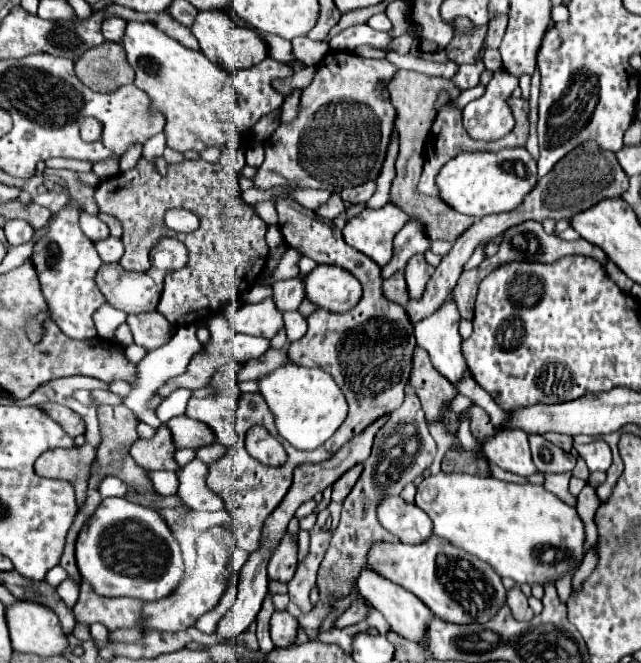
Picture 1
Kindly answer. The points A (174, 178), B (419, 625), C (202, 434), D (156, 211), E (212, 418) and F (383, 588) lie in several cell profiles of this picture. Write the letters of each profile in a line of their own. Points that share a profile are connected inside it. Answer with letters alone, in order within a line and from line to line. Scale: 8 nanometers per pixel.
A D
B F
C
E

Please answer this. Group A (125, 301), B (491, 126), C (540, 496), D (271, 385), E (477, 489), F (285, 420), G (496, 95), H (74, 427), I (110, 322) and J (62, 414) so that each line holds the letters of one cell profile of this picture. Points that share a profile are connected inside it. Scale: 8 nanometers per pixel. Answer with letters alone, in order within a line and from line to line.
A
B G
C E
D F
H J
I

